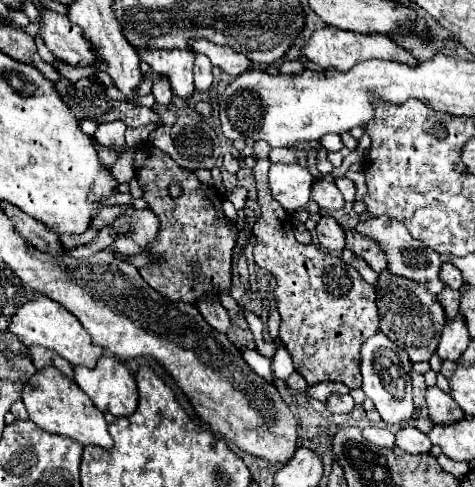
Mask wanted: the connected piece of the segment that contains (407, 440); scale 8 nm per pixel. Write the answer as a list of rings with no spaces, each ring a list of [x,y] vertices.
[[[402,426],[396,432],[396,446],[402,448],[404,452],[410,452],[410,454],[422,454],[422,452],[430,450],[432,442],[418,428],[414,428],[414,426]]]

